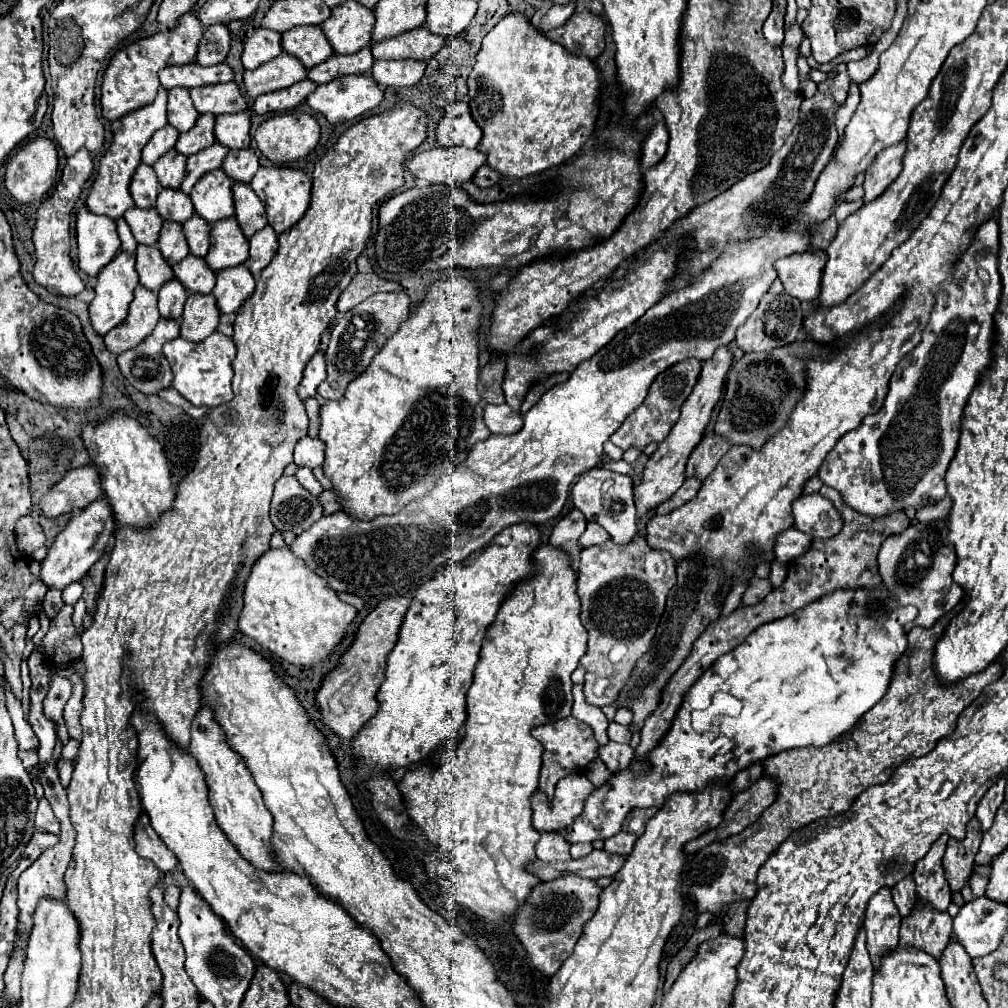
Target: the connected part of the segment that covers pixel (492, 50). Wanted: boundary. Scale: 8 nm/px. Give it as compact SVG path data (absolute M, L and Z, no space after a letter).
M507 14L485 38L477 62L467 80L469 108L473 120L483 130L479 150L487 156L487 166L501 176L525 178L567 162L575 156L595 130L599 116L599 76L597 68L585 56L567 52L561 44L547 40L521 14Z

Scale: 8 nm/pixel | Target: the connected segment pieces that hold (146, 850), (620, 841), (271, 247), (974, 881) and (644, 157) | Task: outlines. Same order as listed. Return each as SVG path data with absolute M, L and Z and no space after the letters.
M141 812L139 820L135 822L135 842L137 842L137 854L147 860L153 860L161 872L169 872L177 866L175 854L157 836L145 812Z
M619 832L619 834L615 834L613 838L607 838L603 848L605 848L605 852L609 852L609 854L627 856L627 854L633 850L635 842L637 842L637 836L635 836L635 834L629 834L629 832Z
M267 224L265 228L257 230L249 242L251 242L251 256L247 260L247 266L253 276L259 276L259 272L271 262L271 258L277 252L277 232Z
M973 874L971 878L969 878L969 886L971 886L971 890L973 890L973 896L975 898L979 898L979 896L983 896L985 894L985 888L987 888L987 876L981 876L981 874Z
M659 122L649 136L643 142L641 148L641 166L647 170L651 166L655 166L667 152L667 144L669 144L669 132L665 128L665 122Z

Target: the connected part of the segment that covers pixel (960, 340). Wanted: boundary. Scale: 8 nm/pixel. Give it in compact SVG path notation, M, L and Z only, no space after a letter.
M989 220L977 230L973 244L961 256L949 284L943 284L931 320L923 330L923 340L897 364L883 408L877 414L863 418L861 426L847 432L847 436L843 436L827 454L827 460L823 460L819 478L827 486L837 488L857 512L887 516L905 510L907 506L923 508L927 500L937 502L945 496L945 472L957 450L961 412L979 380L979 372L987 366L987 360L991 360L991 312L995 312L995 304L999 304L1001 288L997 252L999 228L995 220Z

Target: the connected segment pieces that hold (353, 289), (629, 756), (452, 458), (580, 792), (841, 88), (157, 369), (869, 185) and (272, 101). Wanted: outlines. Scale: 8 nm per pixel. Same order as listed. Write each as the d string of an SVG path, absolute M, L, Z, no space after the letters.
M375 272L355 274L351 284L341 292L341 296L337 300L337 310L347 312L353 306L357 306L361 300L365 300L377 292L399 292L399 290L401 290L401 286L397 282L383 280Z
M609 742L607 746L601 746L599 748L599 758L605 762L605 766L611 770L611 772L621 772L621 770L627 770L631 760L633 760L633 748L629 744L615 744L615 742Z
M459 278L459 280L439 280L435 282L425 300L411 312L411 316L403 322L403 328L399 328L399 332L395 332L395 336L391 336L391 340L387 340L387 344L381 348L381 352L375 356L375 360L371 362L371 368L367 368L367 372L363 372L363 376L357 376L357 380L353 380L343 396L343 400L333 400L333 402L325 402L321 406L321 428L319 428L319 440L325 442L325 462L323 462L323 472L327 476L327 480L331 480L333 490L339 498L339 504L343 508L343 512L347 512L351 518L355 520L373 520L377 516L383 514L395 514L401 508L405 508L409 502L425 496L435 484L433 484L433 474L435 474L435 482L439 480L439 476L459 464L463 464L467 460L467 454L471 452L471 448L475 446L475 442L487 440L489 438L489 430L483 422L483 400L481 400L481 392L479 392L479 348L477 348L477 328L481 322L481 302L479 302L479 292L473 280L467 278Z
M571 774L559 780L553 800L537 790L531 796L533 828L537 832L563 830L583 812L587 796L595 790L585 774Z
M847 71L839 73L832 81L823 82L818 89L824 94L831 94L834 100L842 105L848 96L851 80Z
M161 318L139 346L117 356L119 368L131 386L143 394L157 394L157 390L169 388L173 374L161 348L165 340L173 340L175 336L179 336L179 322Z
M905 140L895 146L889 146L875 158L871 168L865 172L865 182L863 182L865 202L883 194L883 190L899 176L903 154L905 154Z
M307 78L303 82L297 82L289 88L277 90L277 92L267 92L257 96L255 100L255 112L257 114L267 114L267 112L285 112L285 110L293 110L299 102L303 102L317 86Z

